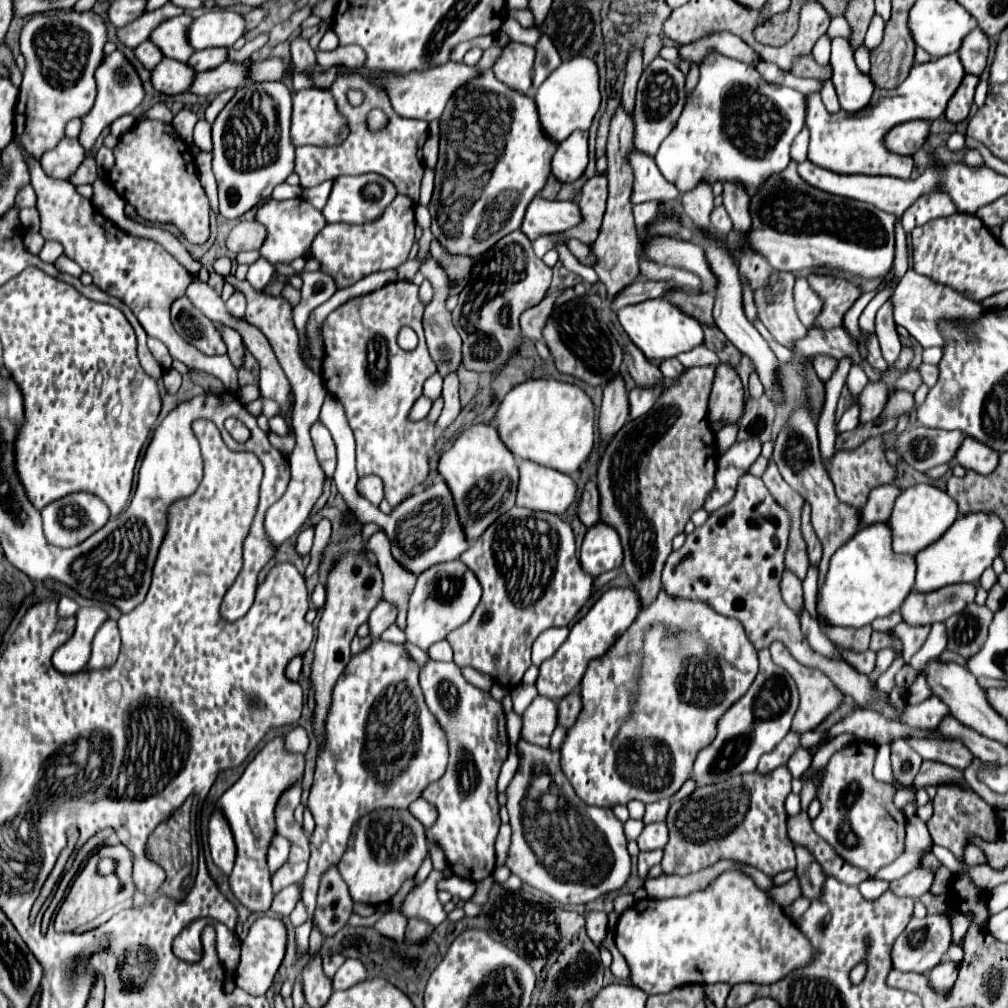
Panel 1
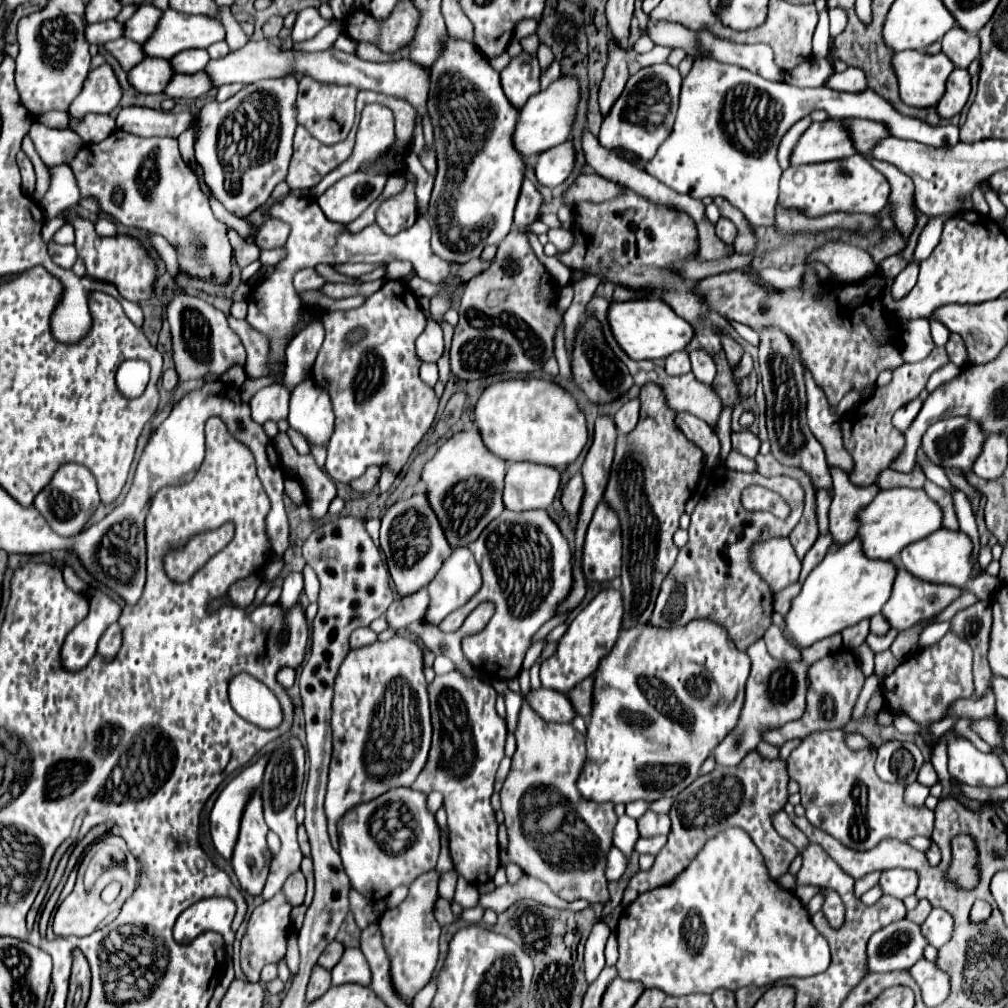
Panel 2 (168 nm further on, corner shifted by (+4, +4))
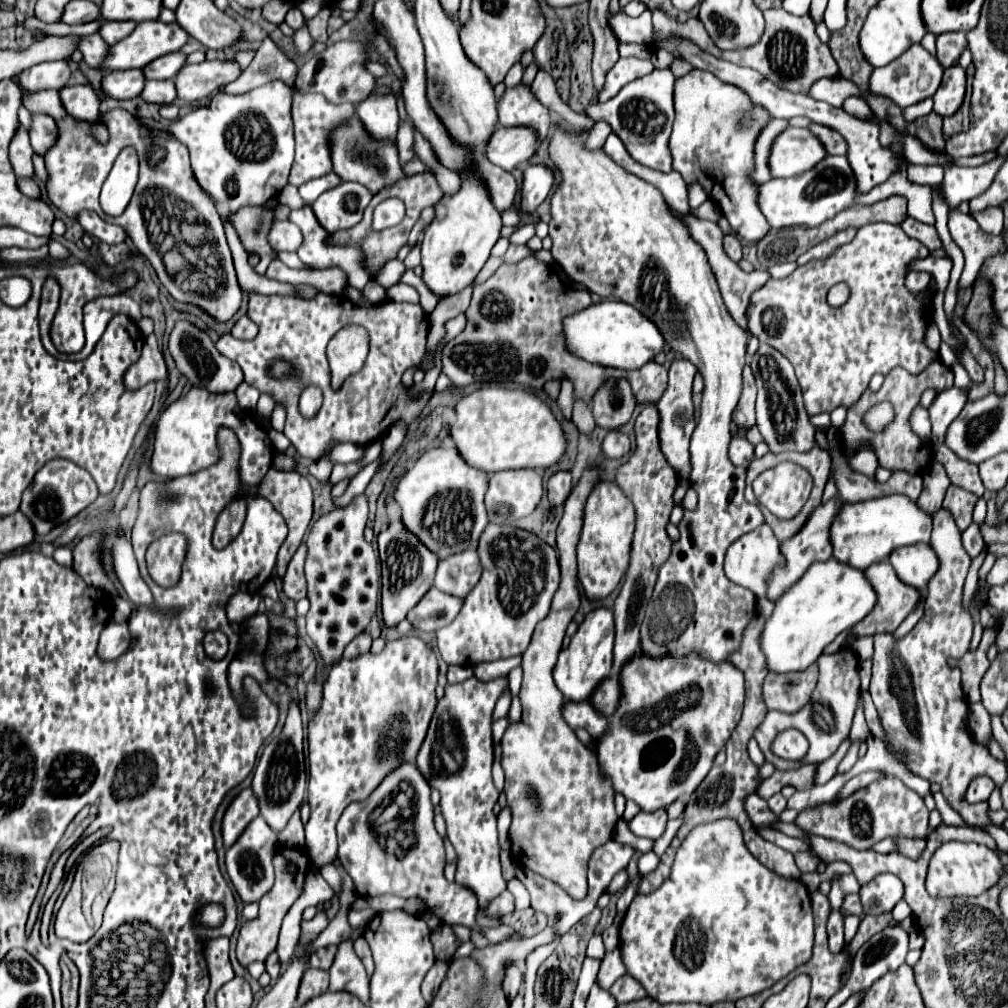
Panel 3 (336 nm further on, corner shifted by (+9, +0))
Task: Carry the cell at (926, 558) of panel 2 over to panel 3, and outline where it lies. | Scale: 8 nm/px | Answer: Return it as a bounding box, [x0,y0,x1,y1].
[890,543,940,591]

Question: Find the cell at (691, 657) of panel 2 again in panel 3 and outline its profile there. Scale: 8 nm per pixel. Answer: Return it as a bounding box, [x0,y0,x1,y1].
[596,653,744,811]

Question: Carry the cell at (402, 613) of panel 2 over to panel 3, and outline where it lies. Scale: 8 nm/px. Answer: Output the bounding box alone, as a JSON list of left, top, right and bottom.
[406,589,462,631]

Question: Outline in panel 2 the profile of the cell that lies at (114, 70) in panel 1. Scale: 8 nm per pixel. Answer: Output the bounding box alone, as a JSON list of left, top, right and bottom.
[69,63,121,119]

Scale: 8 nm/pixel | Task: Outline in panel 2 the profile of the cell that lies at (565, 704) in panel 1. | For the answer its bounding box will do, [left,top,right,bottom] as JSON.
[569,677,593,719]

